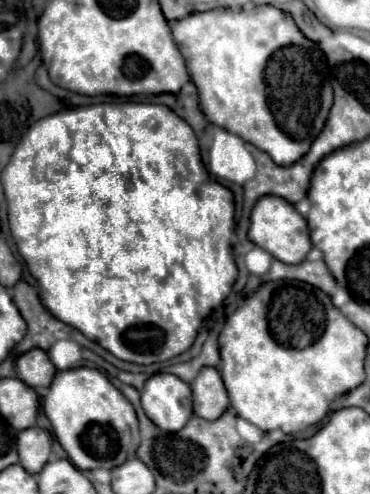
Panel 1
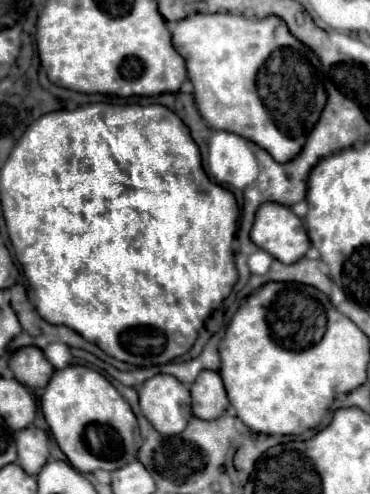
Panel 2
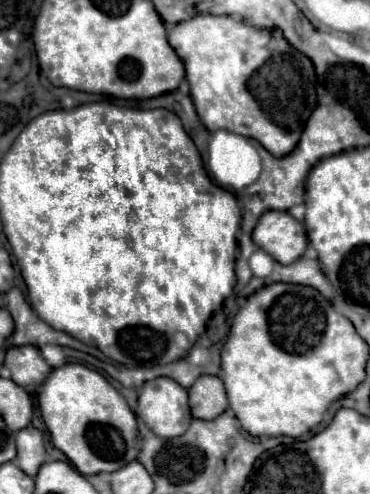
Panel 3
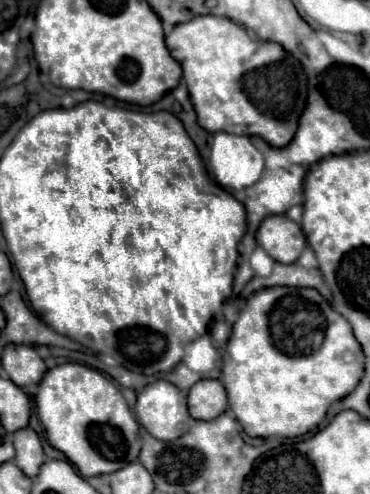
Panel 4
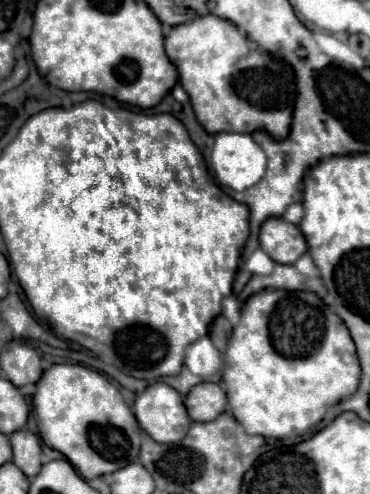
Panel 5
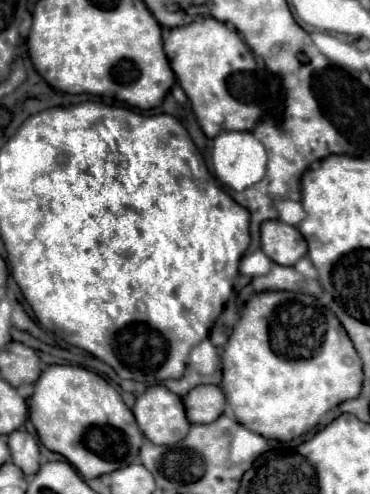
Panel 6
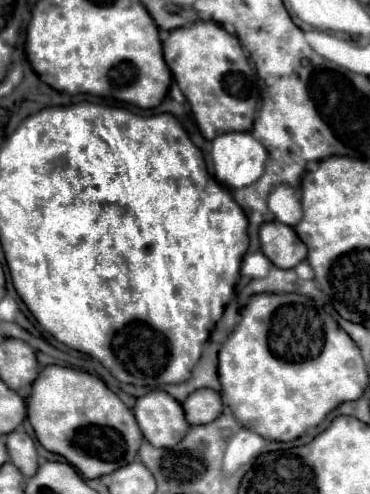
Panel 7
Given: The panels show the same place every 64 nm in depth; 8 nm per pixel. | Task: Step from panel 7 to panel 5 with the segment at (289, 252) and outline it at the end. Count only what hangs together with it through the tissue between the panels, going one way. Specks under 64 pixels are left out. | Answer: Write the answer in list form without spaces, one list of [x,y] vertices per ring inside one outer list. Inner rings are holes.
[[[268,218],[262,224],[260,248],[280,264],[294,264],[308,250],[300,228],[284,218]]]

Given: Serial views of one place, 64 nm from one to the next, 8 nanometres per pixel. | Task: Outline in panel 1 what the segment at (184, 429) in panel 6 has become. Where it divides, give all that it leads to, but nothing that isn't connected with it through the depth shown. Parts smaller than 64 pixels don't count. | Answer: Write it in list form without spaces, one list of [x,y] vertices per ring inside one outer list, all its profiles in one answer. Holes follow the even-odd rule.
[[[154,374],[144,384],[142,408],[164,432],[178,432],[192,416],[192,390],[174,374]]]

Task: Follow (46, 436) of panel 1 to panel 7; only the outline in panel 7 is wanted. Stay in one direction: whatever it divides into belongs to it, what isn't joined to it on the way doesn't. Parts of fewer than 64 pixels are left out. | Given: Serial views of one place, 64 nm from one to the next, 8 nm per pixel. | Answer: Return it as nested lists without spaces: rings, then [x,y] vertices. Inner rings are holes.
[[[24,428],[10,432],[6,436],[6,446],[12,464],[16,464],[26,478],[34,476],[38,470],[38,454],[36,454],[34,440],[24,432]]]

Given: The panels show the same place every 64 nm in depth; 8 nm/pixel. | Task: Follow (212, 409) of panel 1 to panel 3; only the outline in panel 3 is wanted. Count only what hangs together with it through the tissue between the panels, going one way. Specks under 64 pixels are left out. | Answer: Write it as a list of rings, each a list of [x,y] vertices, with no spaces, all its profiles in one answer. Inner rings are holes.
[[[200,376],[190,388],[190,410],[194,418],[214,420],[228,408],[224,384],[218,376]]]

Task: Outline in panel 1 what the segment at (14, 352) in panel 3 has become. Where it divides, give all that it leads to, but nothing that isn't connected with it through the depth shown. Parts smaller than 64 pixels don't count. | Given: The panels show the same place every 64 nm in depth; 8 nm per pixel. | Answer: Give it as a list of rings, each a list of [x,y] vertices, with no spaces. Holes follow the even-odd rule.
[[[34,348],[16,360],[16,374],[28,386],[40,388],[40,386],[50,386],[56,374],[56,366],[52,364],[52,360],[44,350]]]

